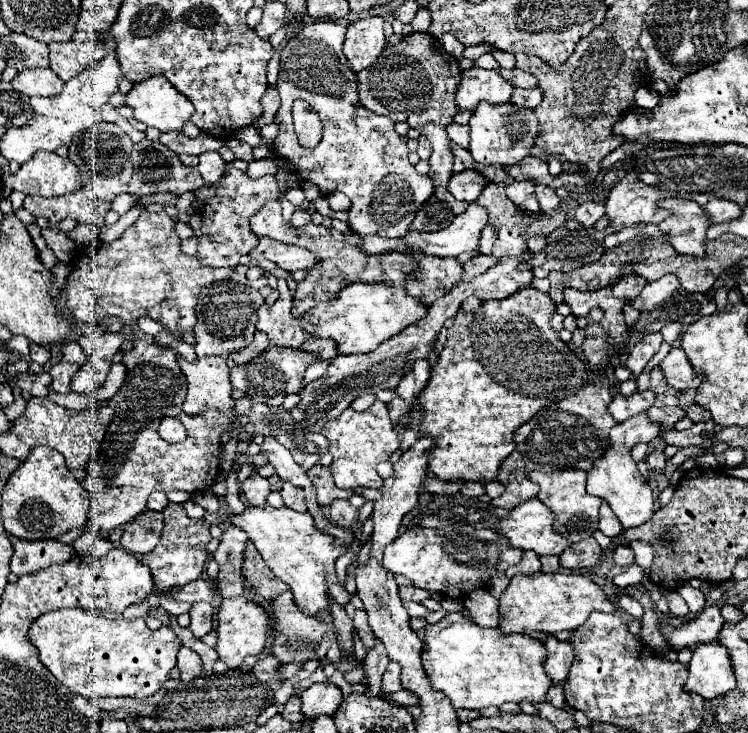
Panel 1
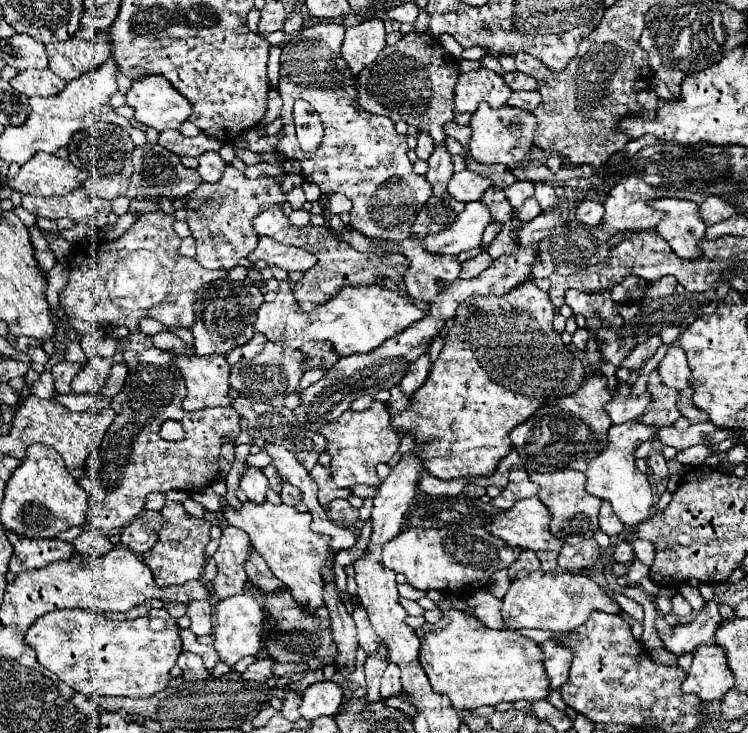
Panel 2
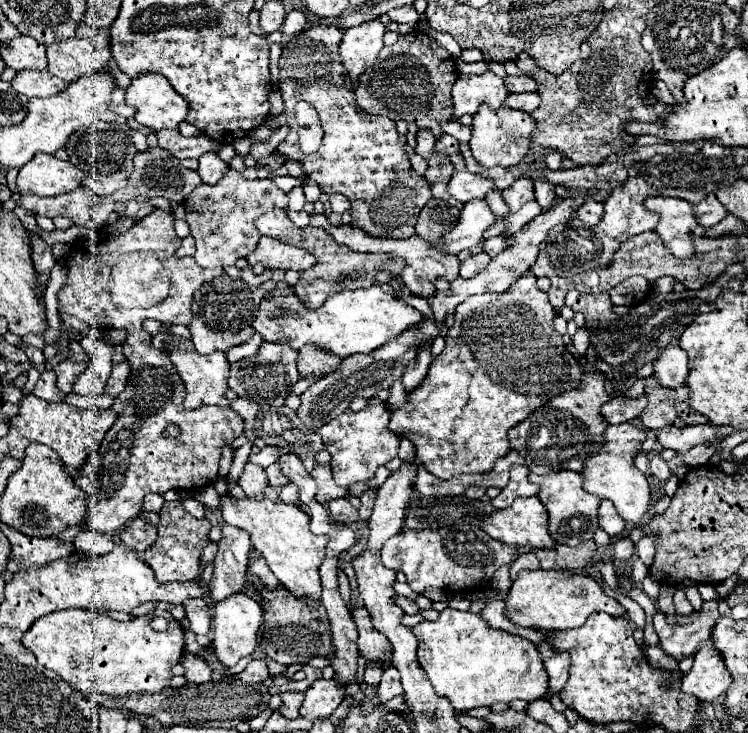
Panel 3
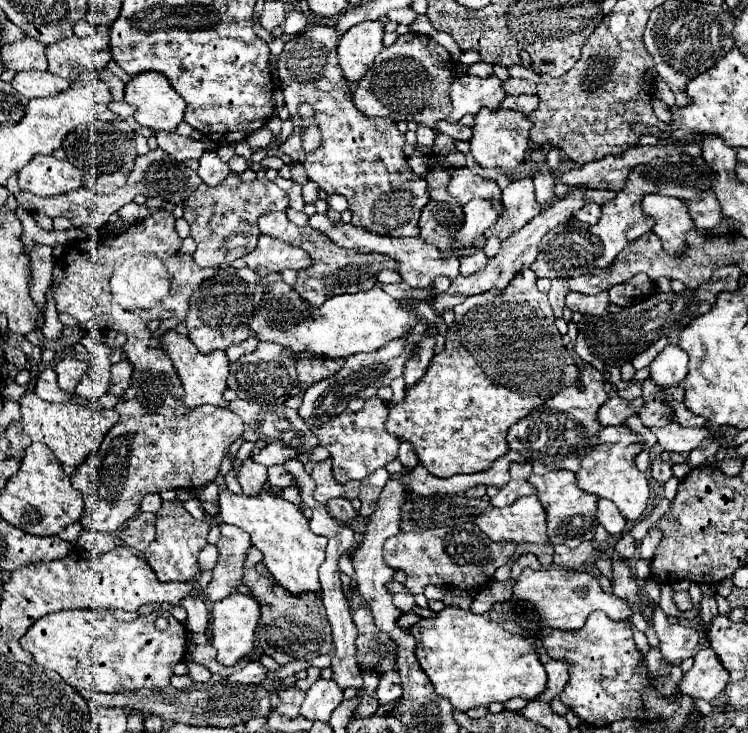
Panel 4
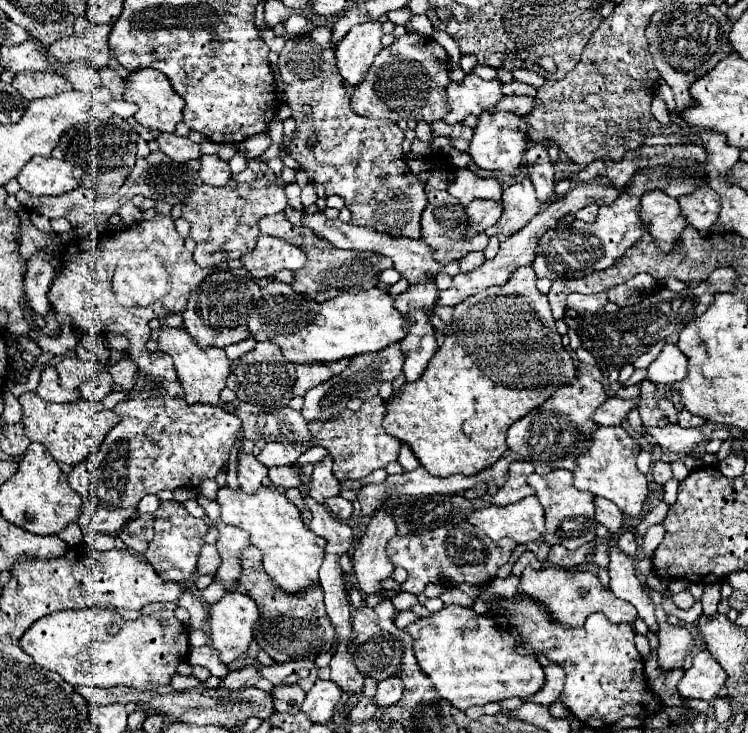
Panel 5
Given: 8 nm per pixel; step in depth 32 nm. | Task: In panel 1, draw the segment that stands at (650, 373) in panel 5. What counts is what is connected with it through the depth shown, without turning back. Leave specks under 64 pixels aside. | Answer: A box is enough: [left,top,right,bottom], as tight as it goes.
[660,346,702,390]

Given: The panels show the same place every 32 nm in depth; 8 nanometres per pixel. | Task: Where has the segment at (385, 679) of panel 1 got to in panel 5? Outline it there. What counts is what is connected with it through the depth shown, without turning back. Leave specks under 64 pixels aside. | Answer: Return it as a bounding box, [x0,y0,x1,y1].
[376,678,404,708]

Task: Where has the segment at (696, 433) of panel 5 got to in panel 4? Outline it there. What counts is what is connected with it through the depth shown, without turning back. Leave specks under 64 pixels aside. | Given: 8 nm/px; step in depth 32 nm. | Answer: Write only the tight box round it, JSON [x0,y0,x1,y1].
[652,422,712,454]

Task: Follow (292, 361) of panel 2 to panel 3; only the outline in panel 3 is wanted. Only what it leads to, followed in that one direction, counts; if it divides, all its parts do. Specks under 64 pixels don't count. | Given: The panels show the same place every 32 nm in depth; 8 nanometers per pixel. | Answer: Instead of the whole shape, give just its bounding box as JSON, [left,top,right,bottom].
[230,342,298,406]

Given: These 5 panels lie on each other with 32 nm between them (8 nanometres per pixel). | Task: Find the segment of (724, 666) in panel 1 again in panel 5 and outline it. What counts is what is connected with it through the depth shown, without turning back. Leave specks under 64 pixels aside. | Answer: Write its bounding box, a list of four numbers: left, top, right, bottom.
[678,650,726,700]

